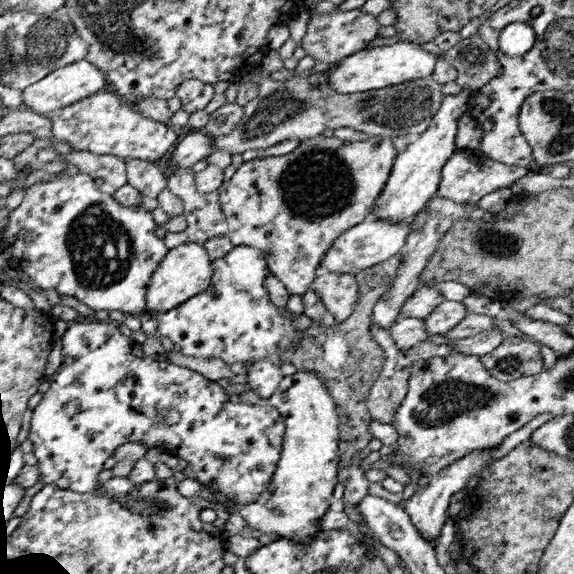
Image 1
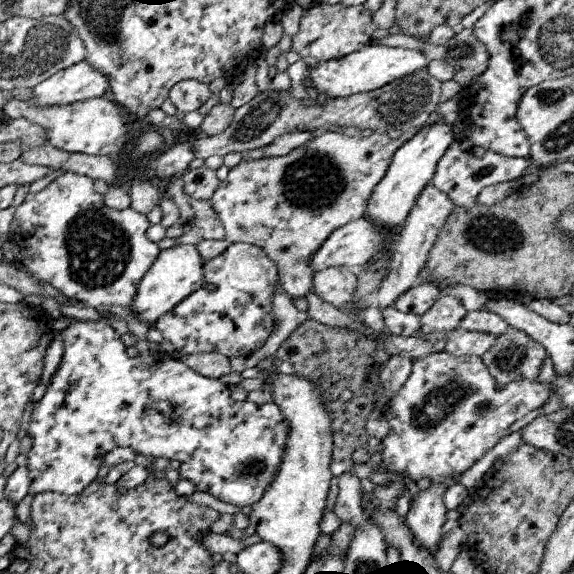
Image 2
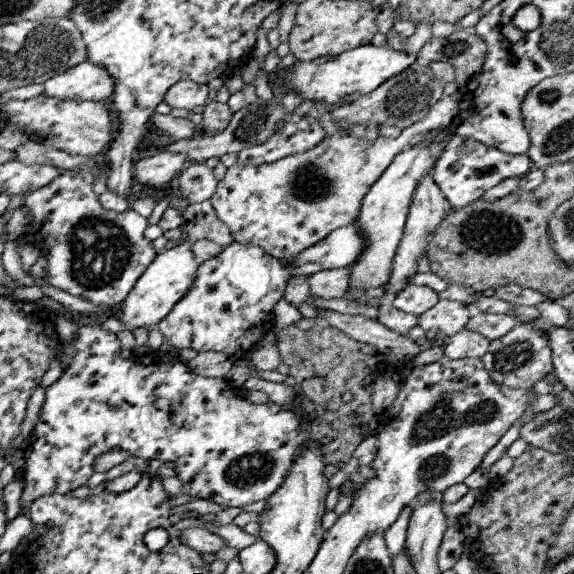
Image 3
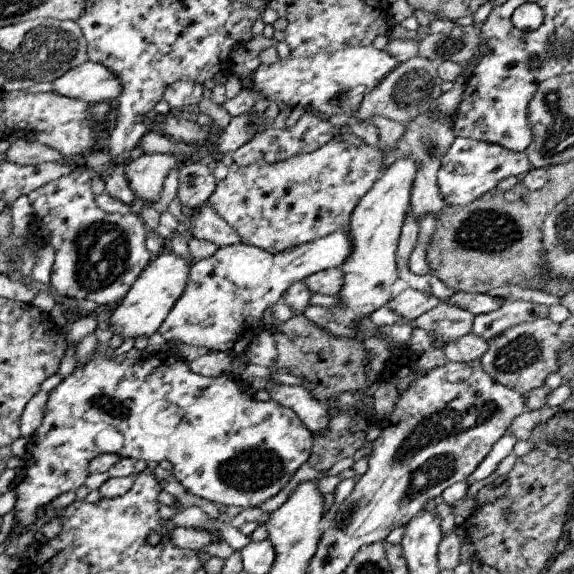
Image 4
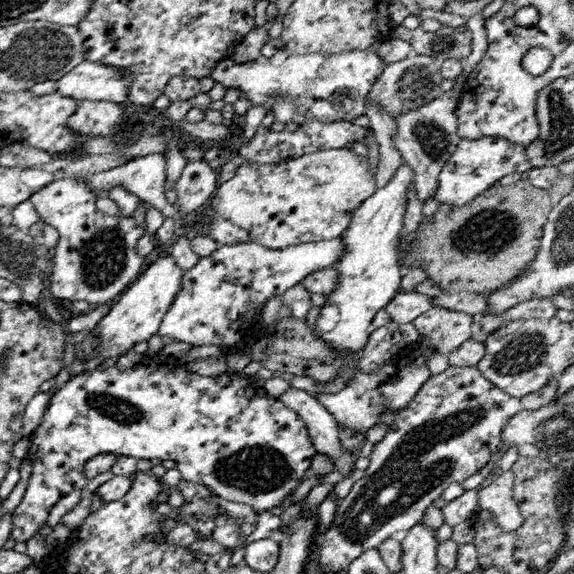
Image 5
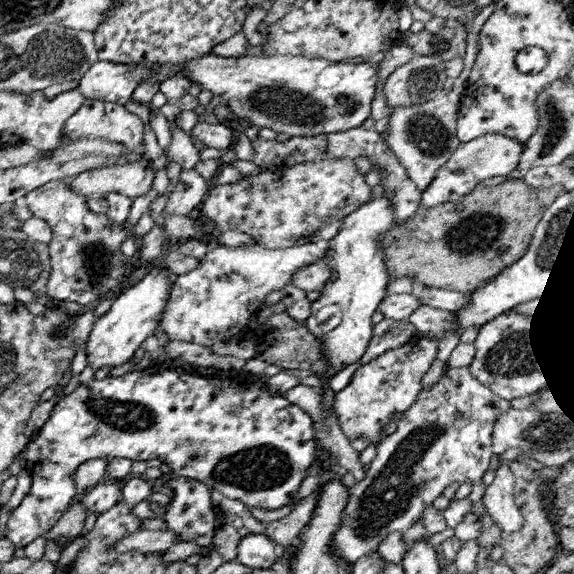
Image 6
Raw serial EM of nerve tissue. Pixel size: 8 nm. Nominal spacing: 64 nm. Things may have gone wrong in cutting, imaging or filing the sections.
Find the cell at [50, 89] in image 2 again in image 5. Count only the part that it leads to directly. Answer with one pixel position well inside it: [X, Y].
[90, 81]

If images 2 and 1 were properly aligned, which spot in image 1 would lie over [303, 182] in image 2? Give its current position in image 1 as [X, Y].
[304, 185]

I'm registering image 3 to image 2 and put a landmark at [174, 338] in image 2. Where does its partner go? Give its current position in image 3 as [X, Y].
[174, 338]

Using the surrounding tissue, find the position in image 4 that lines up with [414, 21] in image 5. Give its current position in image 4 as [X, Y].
[417, 21]

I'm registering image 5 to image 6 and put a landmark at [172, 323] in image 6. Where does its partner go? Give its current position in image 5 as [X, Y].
[174, 322]

